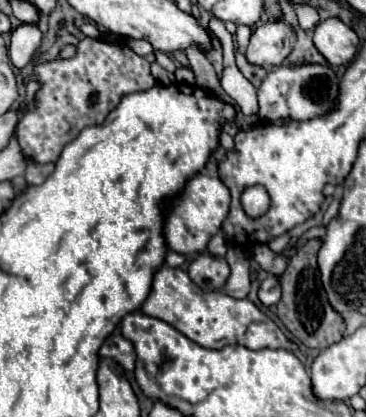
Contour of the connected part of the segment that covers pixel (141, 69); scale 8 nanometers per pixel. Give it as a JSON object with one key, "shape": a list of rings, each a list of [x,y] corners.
{"shape":[[[90,37],[78,43],[76,57],[40,63],[34,67],[34,73],[42,81],[42,87],[36,93],[36,109],[26,113],[18,125],[18,143],[22,153],[36,163],[54,163],[64,145],[84,127],[104,123],[124,95],[146,91],[156,85],[150,63],[128,45],[114,45]]]}

